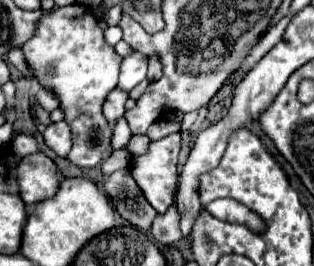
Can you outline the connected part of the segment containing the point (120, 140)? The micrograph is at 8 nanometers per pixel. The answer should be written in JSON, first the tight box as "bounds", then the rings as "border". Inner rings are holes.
{"bounds":[112,117,132,149],"border":[[[120,117],[114,125],[114,135],[112,135],[112,149],[126,149],[132,133],[128,129],[128,123],[124,117]]]}

